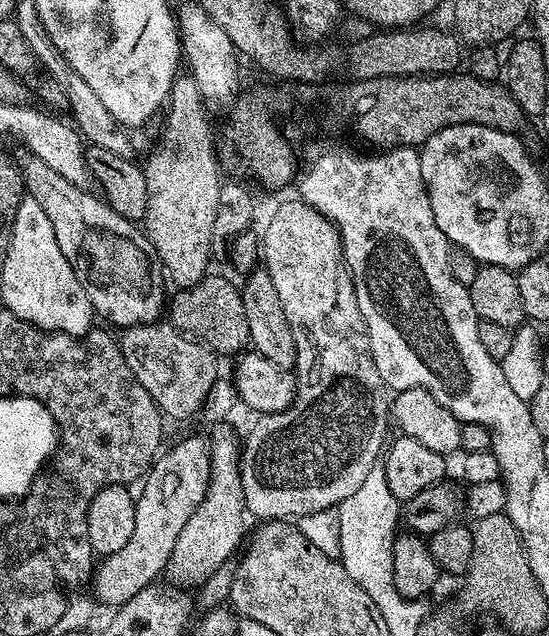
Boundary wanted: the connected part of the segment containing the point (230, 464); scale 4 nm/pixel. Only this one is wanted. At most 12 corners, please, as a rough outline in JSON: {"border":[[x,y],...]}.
{"border":[[210,435],[209,488],[167,561],[200,584],[244,541],[241,442]]}

